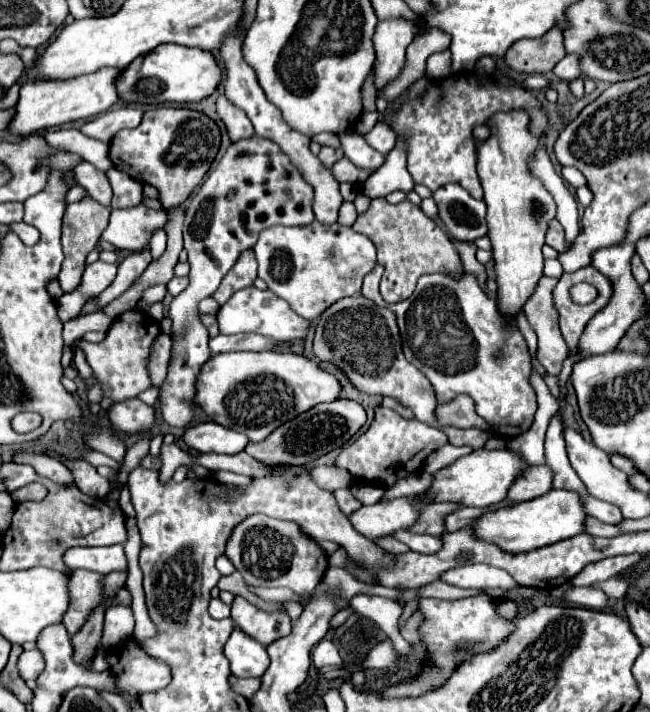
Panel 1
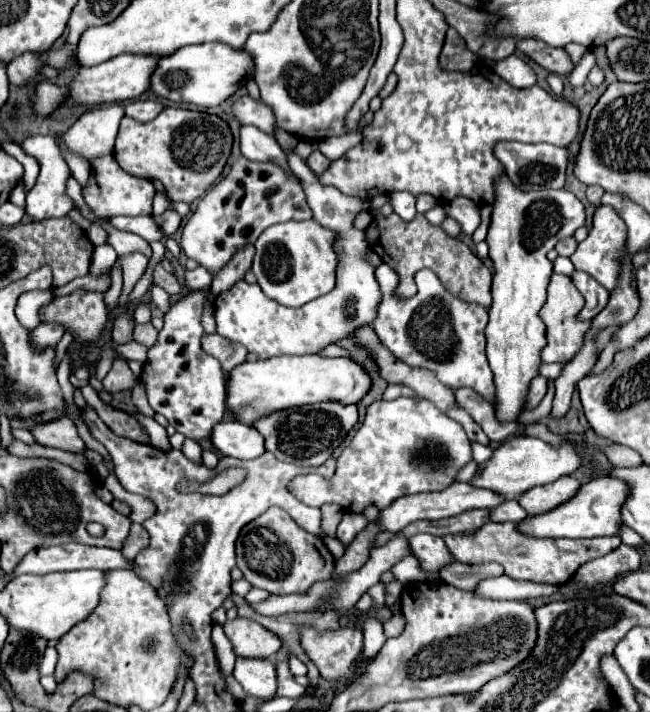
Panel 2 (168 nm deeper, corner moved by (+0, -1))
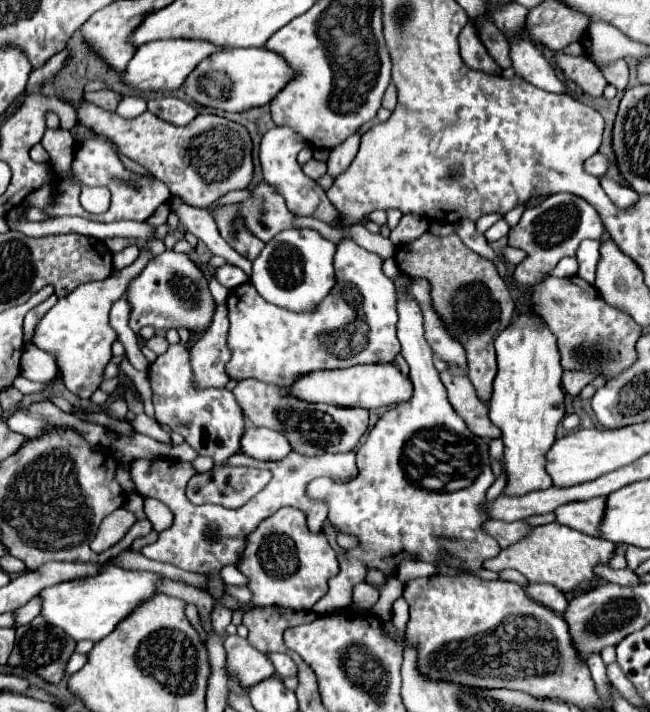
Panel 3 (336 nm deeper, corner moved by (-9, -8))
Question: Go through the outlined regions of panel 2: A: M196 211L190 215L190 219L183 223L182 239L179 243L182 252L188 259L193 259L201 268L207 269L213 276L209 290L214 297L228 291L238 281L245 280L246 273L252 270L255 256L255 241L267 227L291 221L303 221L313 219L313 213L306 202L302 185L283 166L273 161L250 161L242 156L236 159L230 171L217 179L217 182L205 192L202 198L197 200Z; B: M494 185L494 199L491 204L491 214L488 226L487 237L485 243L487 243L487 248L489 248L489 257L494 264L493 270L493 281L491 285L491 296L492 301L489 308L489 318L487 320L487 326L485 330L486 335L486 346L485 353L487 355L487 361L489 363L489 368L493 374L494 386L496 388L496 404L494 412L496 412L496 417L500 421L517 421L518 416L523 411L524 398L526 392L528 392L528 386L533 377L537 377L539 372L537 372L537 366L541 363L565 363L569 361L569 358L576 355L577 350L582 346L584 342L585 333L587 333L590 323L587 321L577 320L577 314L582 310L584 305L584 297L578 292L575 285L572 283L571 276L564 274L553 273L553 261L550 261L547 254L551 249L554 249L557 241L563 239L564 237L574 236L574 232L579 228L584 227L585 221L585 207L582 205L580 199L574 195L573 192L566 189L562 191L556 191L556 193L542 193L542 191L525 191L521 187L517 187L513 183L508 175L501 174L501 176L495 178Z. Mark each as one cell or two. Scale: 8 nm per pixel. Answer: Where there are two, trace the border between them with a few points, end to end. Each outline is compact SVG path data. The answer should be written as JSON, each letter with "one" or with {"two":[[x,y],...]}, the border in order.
{"A":{"two":[[254,244],[241,248],[213,276]]},"B":{"two":[[553,273],[538,311],[545,337],[545,345],[540,350],[541,362]]}}

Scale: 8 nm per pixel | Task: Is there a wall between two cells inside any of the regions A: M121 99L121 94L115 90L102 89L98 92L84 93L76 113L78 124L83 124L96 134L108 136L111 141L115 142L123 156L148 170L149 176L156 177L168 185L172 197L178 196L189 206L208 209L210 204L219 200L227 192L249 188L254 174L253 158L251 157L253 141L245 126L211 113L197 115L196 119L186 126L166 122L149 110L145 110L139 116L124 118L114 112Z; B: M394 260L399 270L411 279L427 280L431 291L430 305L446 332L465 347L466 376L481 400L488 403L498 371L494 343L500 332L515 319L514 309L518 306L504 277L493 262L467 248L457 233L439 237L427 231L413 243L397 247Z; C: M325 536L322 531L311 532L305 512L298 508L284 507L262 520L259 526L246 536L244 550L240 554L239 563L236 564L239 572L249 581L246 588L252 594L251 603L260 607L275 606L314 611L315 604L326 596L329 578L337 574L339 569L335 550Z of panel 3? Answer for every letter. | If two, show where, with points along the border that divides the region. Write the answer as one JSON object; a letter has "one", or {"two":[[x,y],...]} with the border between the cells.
{"A":{"two":[[83,99],[98,105],[113,111]]},"B":"one","C":"one"}

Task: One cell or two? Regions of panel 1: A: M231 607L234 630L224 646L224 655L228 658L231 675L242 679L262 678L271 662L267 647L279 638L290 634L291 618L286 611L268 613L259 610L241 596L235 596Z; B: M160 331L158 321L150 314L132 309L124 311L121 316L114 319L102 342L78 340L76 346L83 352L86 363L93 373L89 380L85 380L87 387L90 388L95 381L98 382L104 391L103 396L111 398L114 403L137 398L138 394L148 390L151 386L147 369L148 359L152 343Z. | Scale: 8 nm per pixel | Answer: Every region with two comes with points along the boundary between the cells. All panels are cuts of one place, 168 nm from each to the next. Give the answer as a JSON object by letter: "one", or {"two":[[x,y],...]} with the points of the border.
{"A":{"two":[[234,627],[250,635],[266,647]]},"B":"one"}

